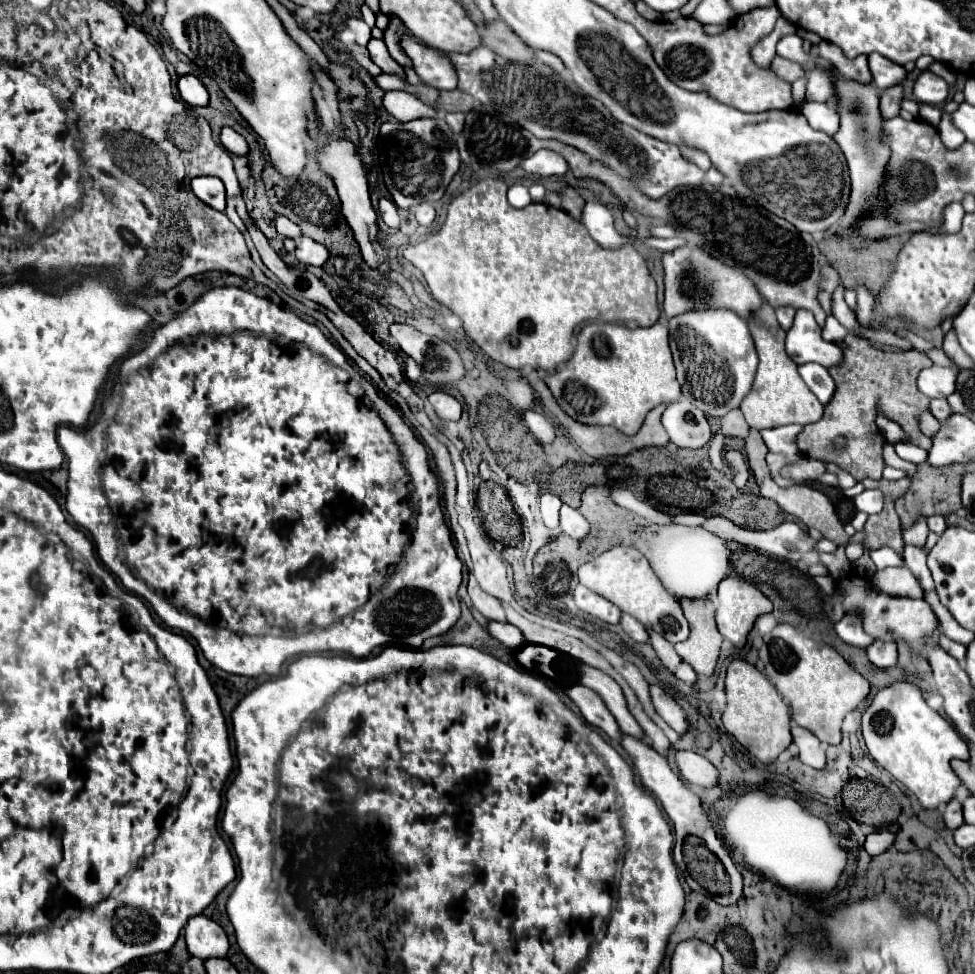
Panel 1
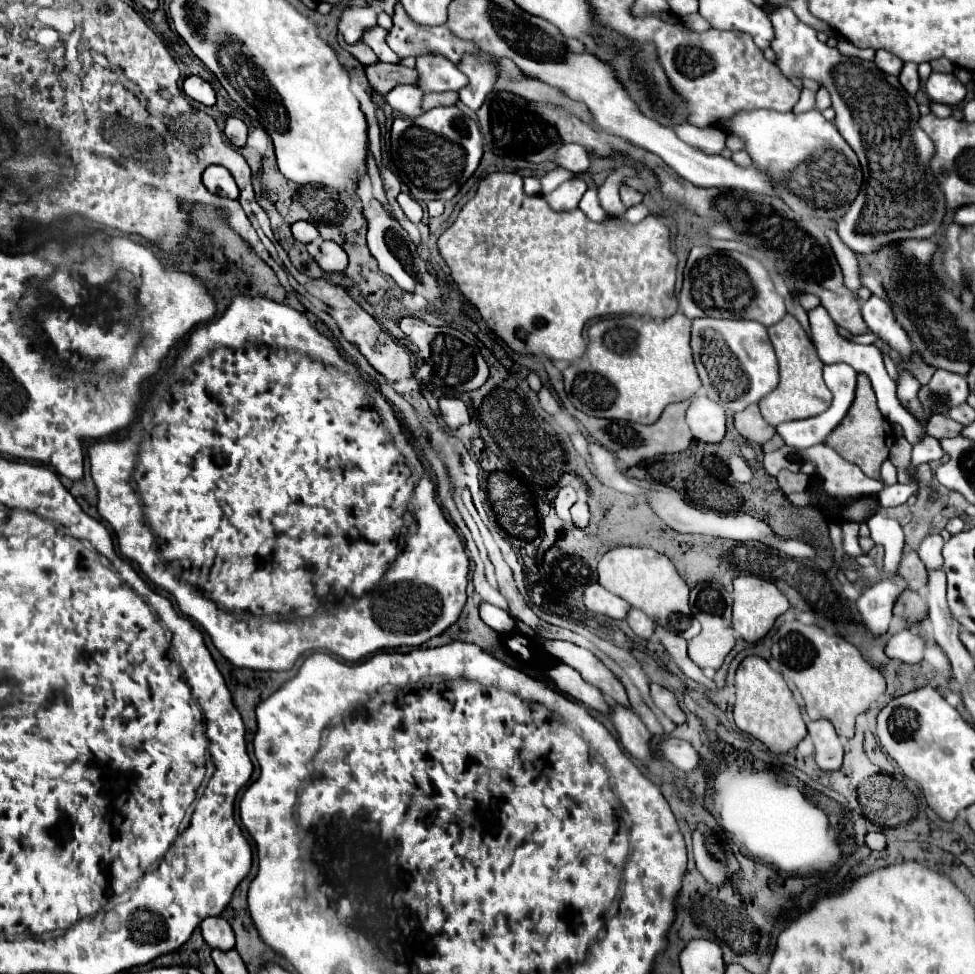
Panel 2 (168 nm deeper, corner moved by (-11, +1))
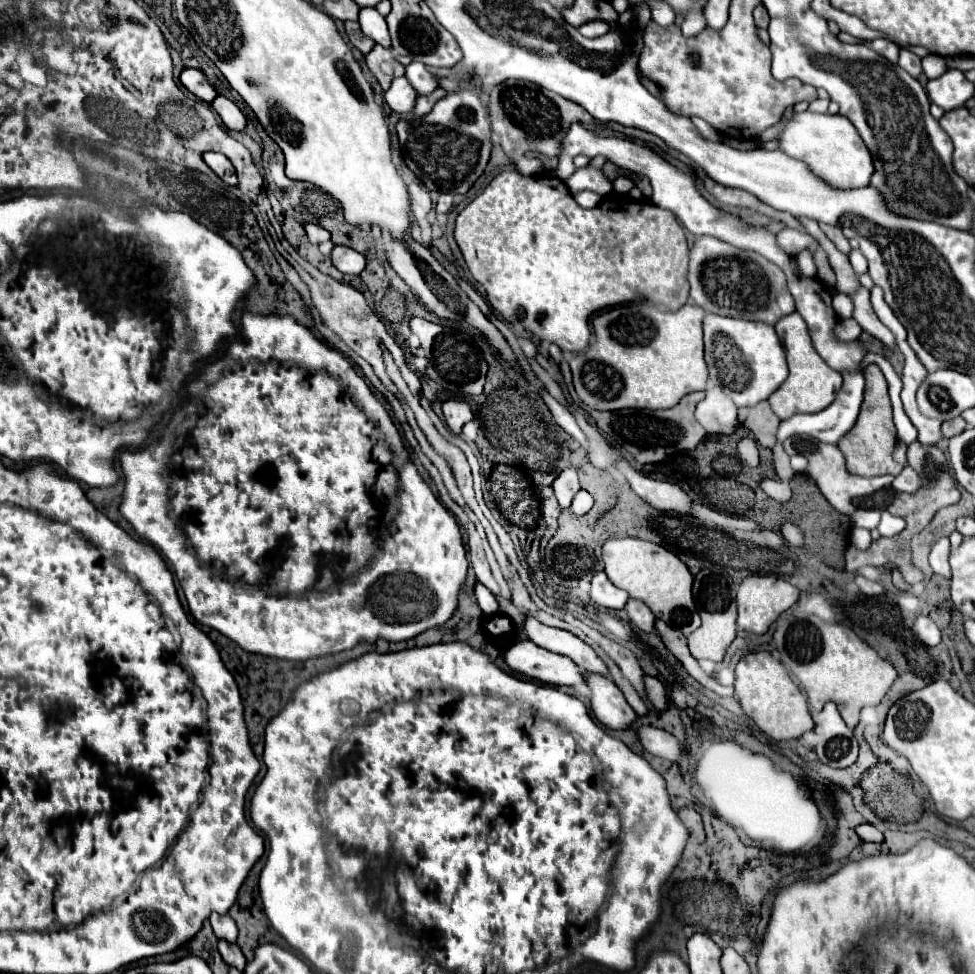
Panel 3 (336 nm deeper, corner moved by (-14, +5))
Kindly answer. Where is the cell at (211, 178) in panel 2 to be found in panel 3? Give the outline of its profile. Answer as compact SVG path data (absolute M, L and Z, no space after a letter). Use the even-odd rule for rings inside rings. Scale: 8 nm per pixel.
M205 153L203 155L205 163L211 167L211 171L221 179L225 181L227 185L237 185L237 175L235 175L235 169L231 165L231 161L221 155L221 153Z

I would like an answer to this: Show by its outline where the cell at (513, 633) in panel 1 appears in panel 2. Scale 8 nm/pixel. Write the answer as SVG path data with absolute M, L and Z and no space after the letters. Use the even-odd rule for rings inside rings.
M480 603L480 617L482 617L482 621L488 625L488 627L492 627L496 633L500 633L500 635L508 635L508 633L512 633L514 631L514 619L510 617L510 613L508 611L504 611L504 609L498 609L498 607L494 607L494 605L490 605L490 603Z

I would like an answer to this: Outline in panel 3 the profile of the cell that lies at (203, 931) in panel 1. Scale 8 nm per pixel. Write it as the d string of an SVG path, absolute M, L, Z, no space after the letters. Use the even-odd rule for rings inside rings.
M211 913L209 917L211 927L215 931L215 935L227 943L235 943L237 939L237 925L229 915L219 915L219 913Z

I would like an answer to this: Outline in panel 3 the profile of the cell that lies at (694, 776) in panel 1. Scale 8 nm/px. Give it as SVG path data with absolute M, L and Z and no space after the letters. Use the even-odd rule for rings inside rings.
M645 725L641 727L639 731L639 739L643 743L643 747L655 755L655 757L661 757L661 759L667 759L667 761L681 761L683 757L683 745L679 743L679 739L663 729L655 729L651 725Z

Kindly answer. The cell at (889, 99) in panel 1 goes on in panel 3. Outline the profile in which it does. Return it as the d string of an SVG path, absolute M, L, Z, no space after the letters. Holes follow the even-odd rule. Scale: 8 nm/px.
M901 49L897 65L903 67L911 77L919 77L921 75L921 59L913 51L909 51L909 49Z

